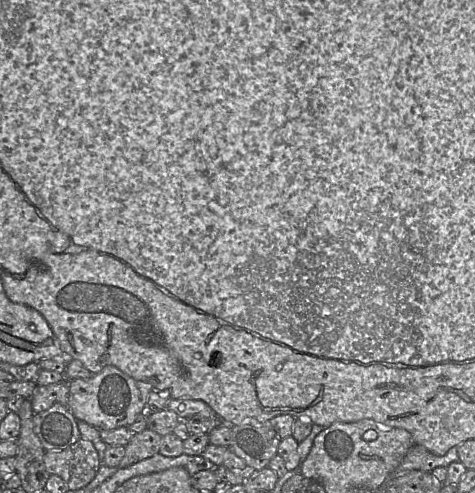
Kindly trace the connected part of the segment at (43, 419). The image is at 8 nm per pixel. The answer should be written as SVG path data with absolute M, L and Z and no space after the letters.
M60 404L35 413L33 416L34 432L45 451L63 450L80 438L77 420L71 410Z

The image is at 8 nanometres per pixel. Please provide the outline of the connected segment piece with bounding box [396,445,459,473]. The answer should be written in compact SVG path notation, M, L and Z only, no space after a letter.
M414 445L396 469L396 473L411 470L431 472L438 467L447 467L449 464L459 461L457 449L457 447L453 447L445 455L435 455L422 446Z

